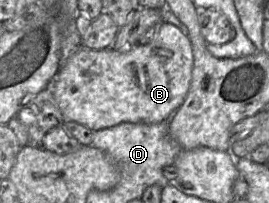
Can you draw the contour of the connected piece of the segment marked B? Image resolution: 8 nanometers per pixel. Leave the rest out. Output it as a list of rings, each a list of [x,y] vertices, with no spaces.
[[[163,23],[159,34],[150,44],[137,44],[127,52],[79,46],[60,68],[51,90],[63,122],[76,122],[94,132],[120,123],[160,123],[169,121],[185,101],[192,81],[193,61],[189,36],[175,25]]]

